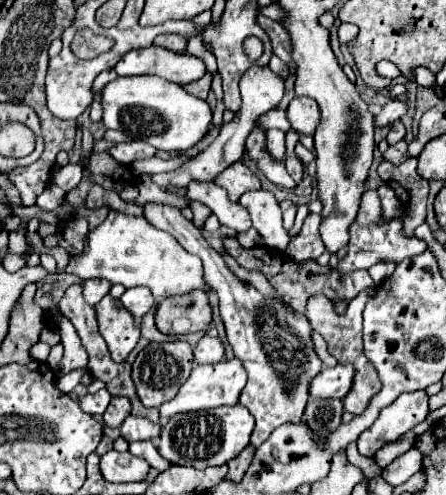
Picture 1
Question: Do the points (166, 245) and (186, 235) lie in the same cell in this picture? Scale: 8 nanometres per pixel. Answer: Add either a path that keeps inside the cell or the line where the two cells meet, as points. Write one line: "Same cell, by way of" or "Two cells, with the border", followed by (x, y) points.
Two cells, with the border (144, 217), (158, 230), (170, 233), (189, 253), (201, 259), (204, 267), (205, 281), (214, 289), (214, 292)

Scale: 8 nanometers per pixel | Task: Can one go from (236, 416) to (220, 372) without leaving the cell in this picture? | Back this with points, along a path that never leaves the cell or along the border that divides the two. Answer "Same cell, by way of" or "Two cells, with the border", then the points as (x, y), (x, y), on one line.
Two cells, with the border (169, 418), (173, 418), (175, 415), (191, 411), (212, 409), (222, 406), (233, 406), (239, 402)

